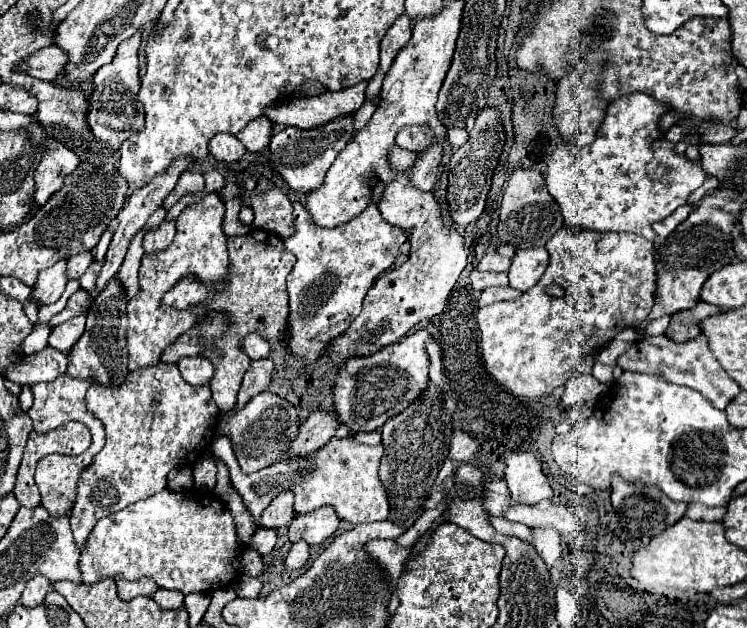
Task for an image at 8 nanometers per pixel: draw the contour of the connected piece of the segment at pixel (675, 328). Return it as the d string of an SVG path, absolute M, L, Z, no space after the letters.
M699 302L693 310L681 310L677 314L671 316L671 322L669 322L669 328L667 328L667 338L673 340L673 342L687 342L687 340L693 340L695 336L701 334L699 330L699 320L707 318L707 316L715 316L719 314L721 310L713 304L707 304L707 302Z

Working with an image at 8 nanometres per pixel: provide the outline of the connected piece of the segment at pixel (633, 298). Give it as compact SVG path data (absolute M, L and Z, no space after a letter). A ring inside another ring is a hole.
M561 228L553 234L553 238L549 238L545 248L549 250L551 260L545 274L533 288L515 300L495 302L479 308L475 313L481 332L481 356L487 372L497 380L497 384L523 398L541 398L551 394L557 386L563 386L575 374L575 364L581 358L611 342L625 328L639 328L639 324L647 320L653 306L655 262L653 244L649 240L629 232ZM549 284L559 284L565 290L565 296L547 296L545 288Z

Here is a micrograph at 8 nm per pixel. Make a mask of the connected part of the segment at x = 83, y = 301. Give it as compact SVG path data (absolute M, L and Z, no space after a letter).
M80 288L77 292L75 292L67 301L65 308L53 316L51 318L51 326L57 326L57 324L61 324L61 322L65 322L65 320L69 320L69 318L75 318L75 316L79 316L79 314L85 314L87 310L89 310L89 304L87 304L87 291Z

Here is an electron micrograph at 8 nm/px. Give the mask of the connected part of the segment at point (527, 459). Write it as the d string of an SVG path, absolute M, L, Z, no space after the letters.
M515 452L505 460L503 478L515 504L533 506L553 496L553 490L541 470L539 460L531 452Z

